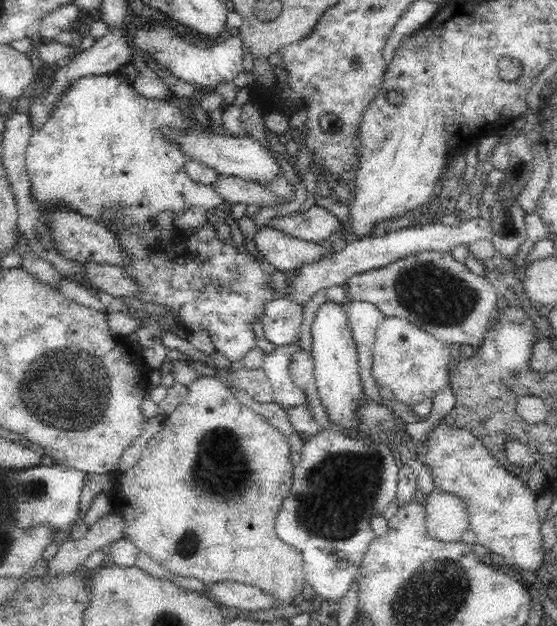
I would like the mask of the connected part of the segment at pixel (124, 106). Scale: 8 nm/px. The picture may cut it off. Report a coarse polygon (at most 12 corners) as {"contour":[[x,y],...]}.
{"contour":[[120,72],[61,96],[25,155],[33,225],[58,207],[111,230],[220,209],[165,128],[173,91]]}

